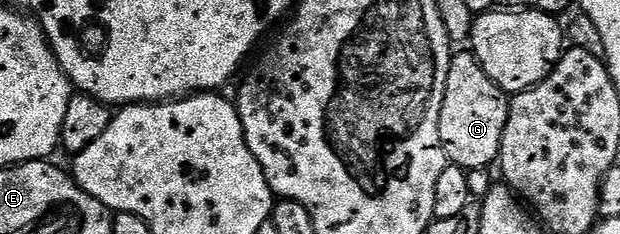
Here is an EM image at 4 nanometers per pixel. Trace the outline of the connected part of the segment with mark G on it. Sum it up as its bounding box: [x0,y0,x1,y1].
[440,52,511,170]

